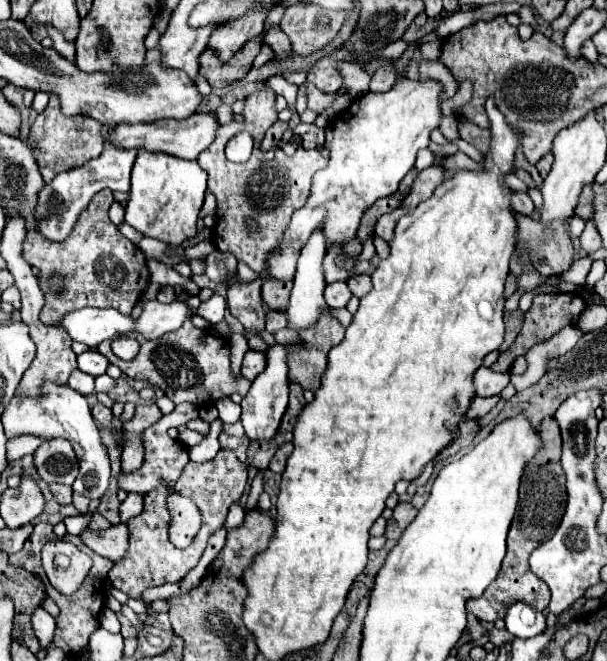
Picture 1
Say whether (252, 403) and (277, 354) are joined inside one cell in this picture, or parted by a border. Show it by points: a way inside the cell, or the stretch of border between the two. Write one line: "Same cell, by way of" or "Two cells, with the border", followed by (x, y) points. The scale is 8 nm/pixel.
Same cell, by way of (268, 381)

